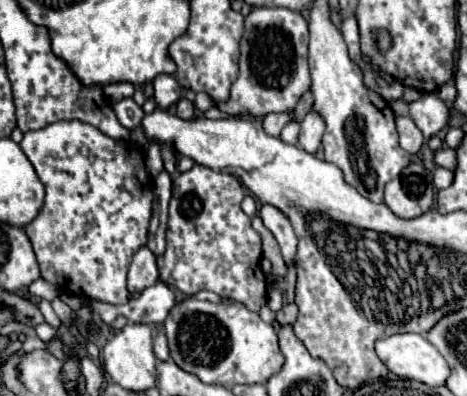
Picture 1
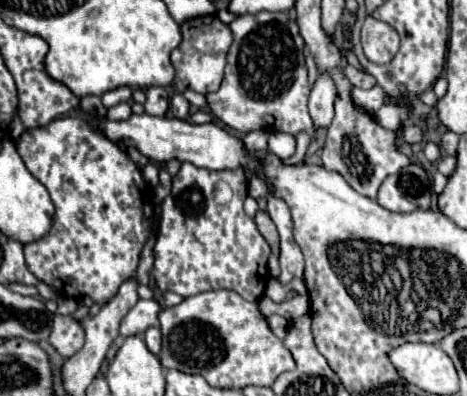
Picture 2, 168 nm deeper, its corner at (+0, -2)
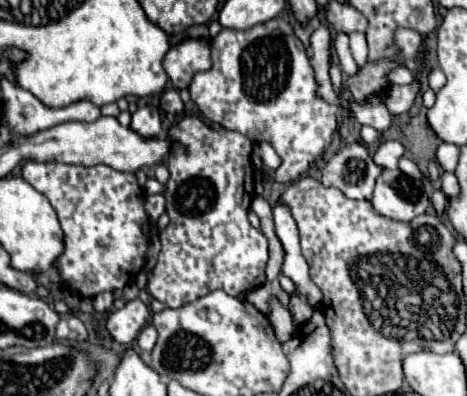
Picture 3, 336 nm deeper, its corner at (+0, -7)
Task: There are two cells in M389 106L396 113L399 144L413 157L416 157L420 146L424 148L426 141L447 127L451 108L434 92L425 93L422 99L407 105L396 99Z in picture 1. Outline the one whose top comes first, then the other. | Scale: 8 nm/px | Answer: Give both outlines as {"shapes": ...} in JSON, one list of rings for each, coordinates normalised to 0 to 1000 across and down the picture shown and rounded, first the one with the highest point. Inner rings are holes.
{"shapes":[[[[929,232],[910,235],[904,250],[872,265],[848,250],[833,268],[848,288],[874,290],[906,338],[910,359],[957,321],[966,273]]],[[[848,288],[846,313],[854,333],[857,369],[880,394],[891,396],[891,384],[899,379],[899,369],[908,374],[912,364],[906,338],[874,290]]]]}

